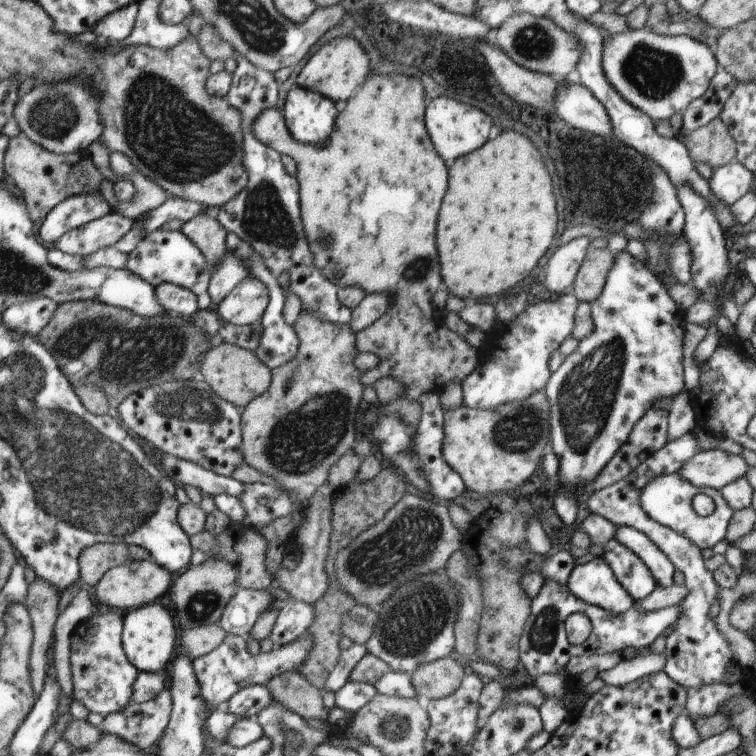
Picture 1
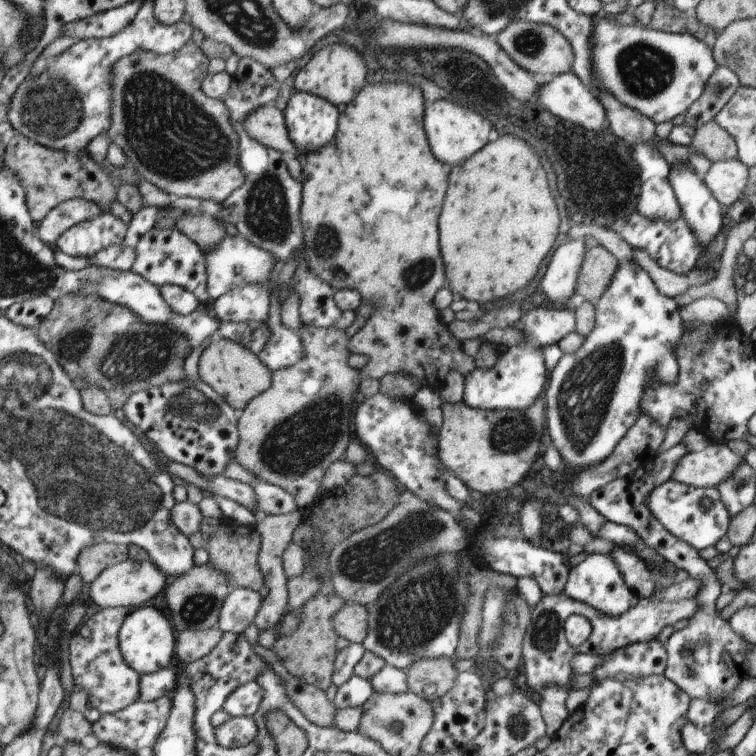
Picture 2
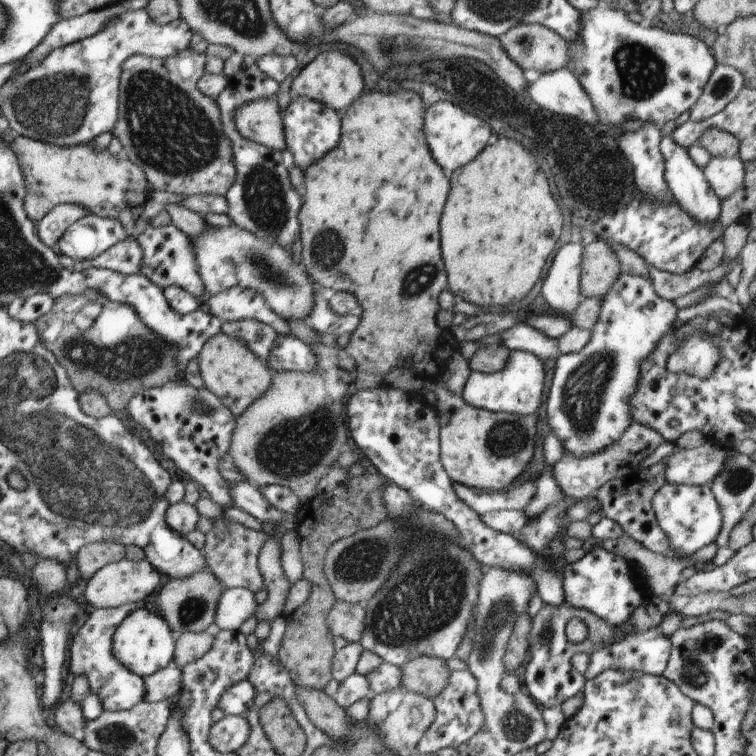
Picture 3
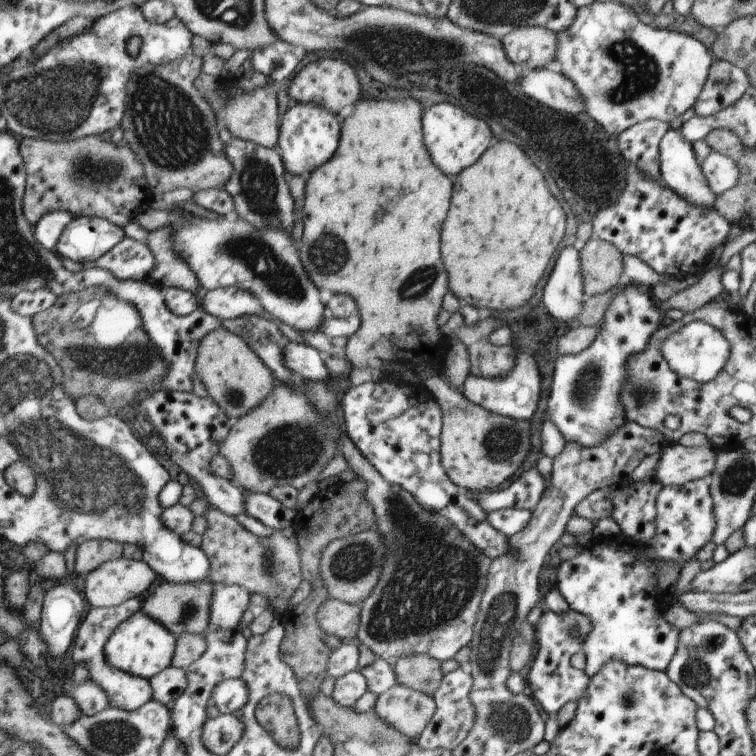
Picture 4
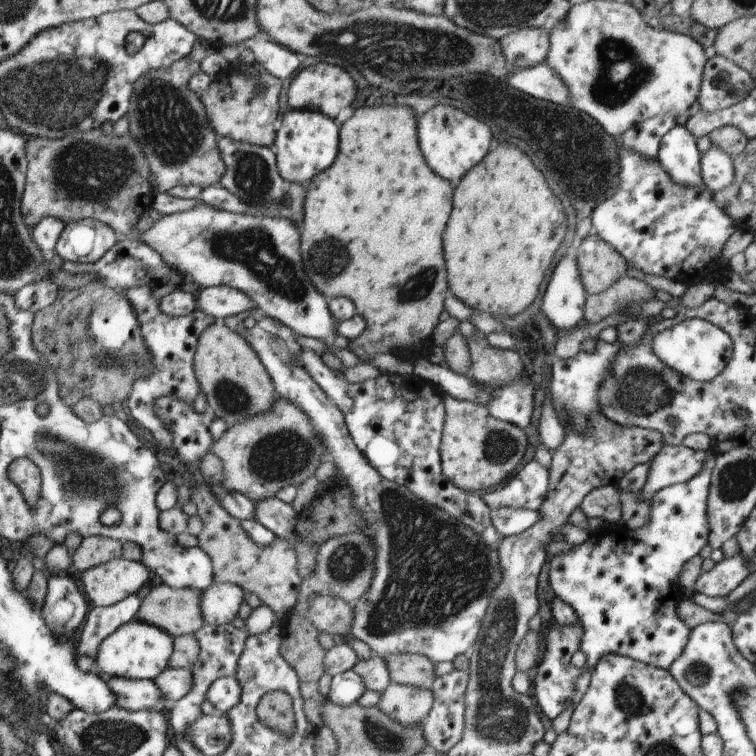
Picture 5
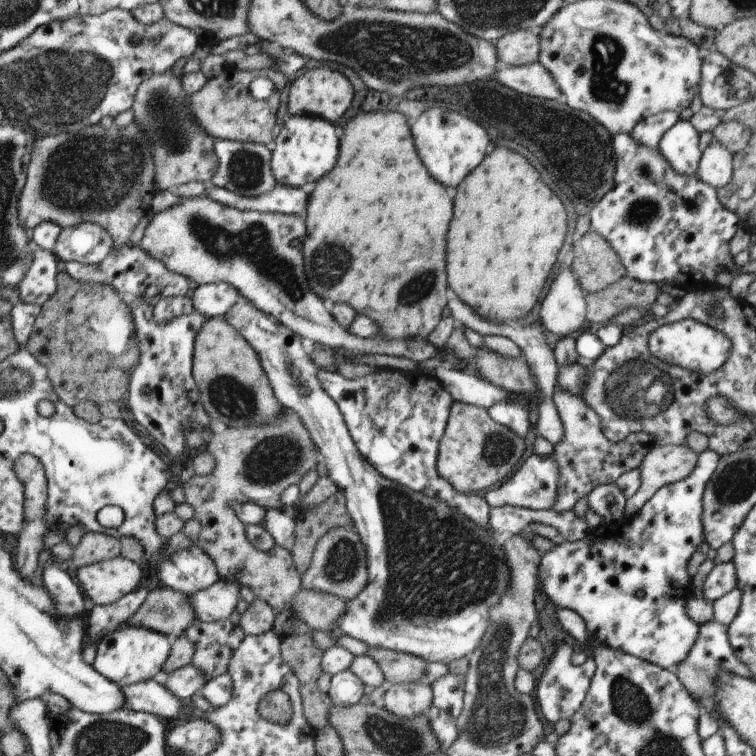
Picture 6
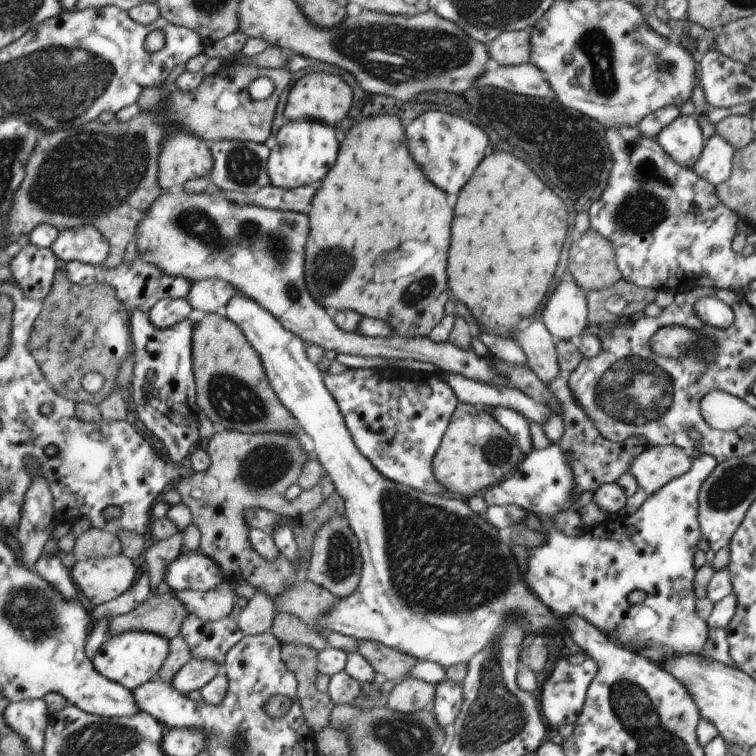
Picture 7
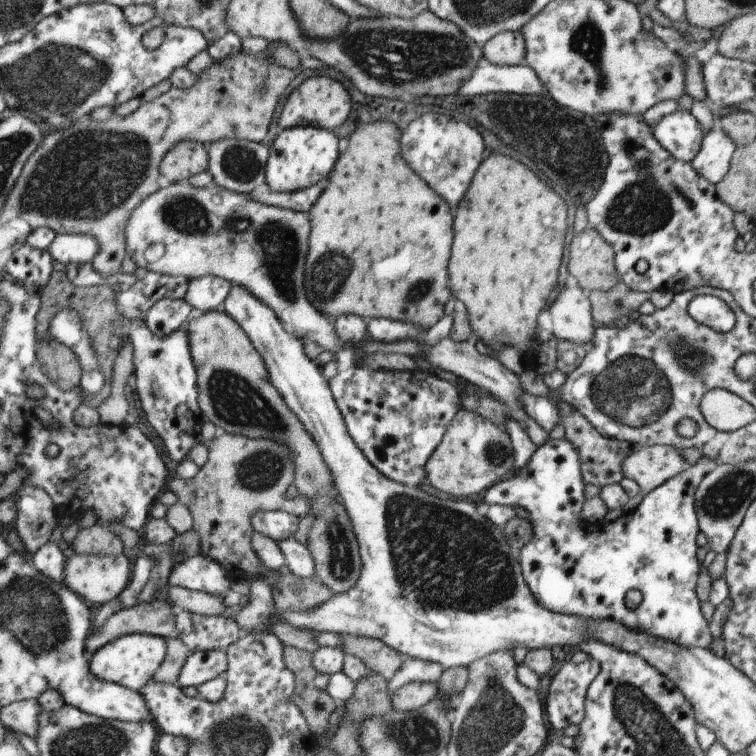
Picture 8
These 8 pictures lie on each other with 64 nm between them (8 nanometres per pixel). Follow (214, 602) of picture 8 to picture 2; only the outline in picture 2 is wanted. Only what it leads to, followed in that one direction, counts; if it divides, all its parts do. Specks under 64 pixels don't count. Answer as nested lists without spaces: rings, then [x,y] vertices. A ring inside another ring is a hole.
[[[232,588],[223,610],[220,611],[219,622],[216,626],[224,633],[243,634],[246,628],[255,622],[262,602],[264,598],[260,592],[245,588]]]

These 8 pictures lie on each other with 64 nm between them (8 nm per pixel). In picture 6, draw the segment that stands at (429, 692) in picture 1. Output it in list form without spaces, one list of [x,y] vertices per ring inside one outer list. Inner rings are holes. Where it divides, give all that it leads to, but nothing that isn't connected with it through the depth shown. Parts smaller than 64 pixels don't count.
[[[369,647],[366,655],[370,655],[375,660],[378,667],[383,671],[385,681],[390,684],[423,681],[423,671],[428,662],[422,658],[389,649],[382,649],[381,647]]]

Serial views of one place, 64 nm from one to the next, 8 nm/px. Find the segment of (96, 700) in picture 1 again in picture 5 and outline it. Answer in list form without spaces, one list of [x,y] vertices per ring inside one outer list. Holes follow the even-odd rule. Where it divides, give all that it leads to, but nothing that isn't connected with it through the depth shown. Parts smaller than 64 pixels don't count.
[[[136,594],[128,596],[110,607],[95,607],[80,631],[79,654],[96,660],[106,638],[119,631],[124,624],[131,623],[138,615],[143,600]],[[102,675],[112,686],[112,691],[118,697],[117,707],[128,711],[142,711],[148,708],[164,707],[169,710],[170,704],[163,698],[163,693],[152,680],[129,680],[123,677]]]

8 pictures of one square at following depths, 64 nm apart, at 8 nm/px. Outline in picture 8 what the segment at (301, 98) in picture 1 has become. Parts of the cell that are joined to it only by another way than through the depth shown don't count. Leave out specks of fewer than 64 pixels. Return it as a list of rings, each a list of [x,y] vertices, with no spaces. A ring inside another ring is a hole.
[[[314,126],[286,128],[270,146],[266,165],[266,184],[276,192],[299,191],[324,180],[338,160],[338,138],[332,131]]]

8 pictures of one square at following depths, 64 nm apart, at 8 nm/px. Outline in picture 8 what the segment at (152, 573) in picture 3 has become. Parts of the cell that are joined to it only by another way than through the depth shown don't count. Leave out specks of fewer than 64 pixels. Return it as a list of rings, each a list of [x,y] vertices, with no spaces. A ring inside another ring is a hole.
[[[74,553],[67,562],[68,586],[101,607],[122,594],[130,580],[130,564],[124,553],[118,556]]]

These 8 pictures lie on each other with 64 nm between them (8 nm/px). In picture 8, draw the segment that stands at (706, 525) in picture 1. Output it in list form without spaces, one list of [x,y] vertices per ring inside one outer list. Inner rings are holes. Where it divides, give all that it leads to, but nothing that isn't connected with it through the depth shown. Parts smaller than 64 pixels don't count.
[[[548,439],[541,447],[536,449],[536,452],[532,454],[532,458],[528,460],[528,464],[522,468],[522,470],[516,472],[516,476],[509,477],[508,480],[504,480],[504,485],[498,485],[486,492],[484,498],[481,499],[483,506],[490,506],[492,504],[510,504],[513,506],[524,507],[528,514],[530,514],[530,523],[532,527],[533,538],[522,549],[517,552],[519,564],[522,566],[522,574],[525,584],[530,586],[531,592],[543,608],[546,608],[554,613],[561,613],[564,615],[575,615],[582,617],[589,617],[592,619],[611,619],[617,621],[621,625],[626,625],[627,628],[635,629],[636,631],[643,631],[650,634],[652,637],[659,637],[663,640],[668,640],[671,643],[676,643],[678,646],[693,648],[705,648],[710,646],[712,638],[710,638],[710,630],[702,612],[700,612],[700,602],[696,598],[696,584],[698,584],[698,576],[700,576],[700,562],[696,560],[696,536],[698,536],[698,520],[696,520],[696,512],[694,512],[695,503],[695,491],[700,486],[703,480],[708,474],[710,474],[714,462],[706,456],[702,456],[699,462],[696,464],[688,465],[686,470],[680,472],[679,475],[674,476],[667,483],[657,487],[655,491],[651,491],[644,496],[642,502],[635,510],[623,513],[620,518],[610,522],[610,524],[603,525],[591,524],[582,521],[581,512],[584,506],[585,498],[585,482],[583,479],[582,469],[582,457],[579,455],[579,449],[577,449],[569,440],[554,440]],[[630,590],[638,590],[642,595],[642,602],[638,608],[630,610],[626,607],[626,594]]]

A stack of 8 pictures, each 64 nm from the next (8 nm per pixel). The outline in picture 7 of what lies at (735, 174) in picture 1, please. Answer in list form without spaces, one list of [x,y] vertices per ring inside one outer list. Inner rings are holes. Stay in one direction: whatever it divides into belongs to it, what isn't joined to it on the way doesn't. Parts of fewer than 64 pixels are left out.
[[[715,134],[705,142],[704,149],[693,167],[699,176],[717,188],[729,180],[734,168],[736,149],[722,136]]]

